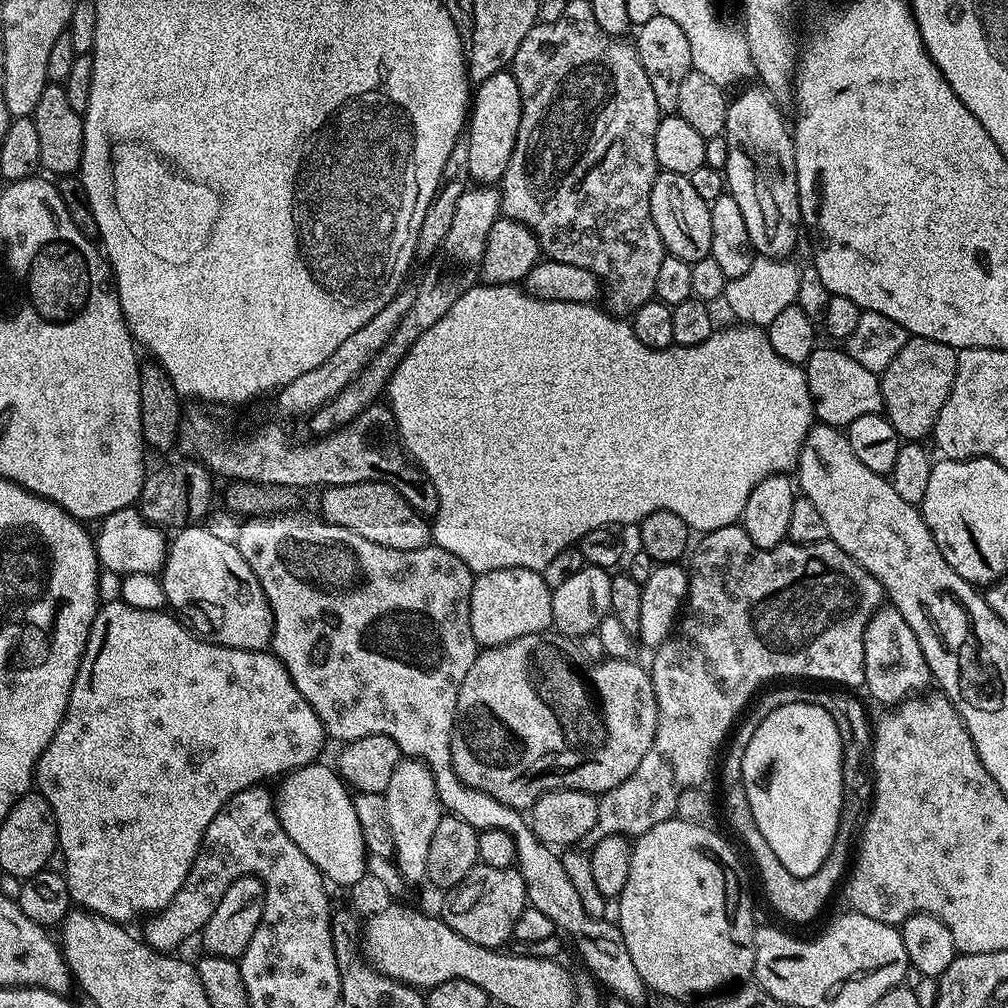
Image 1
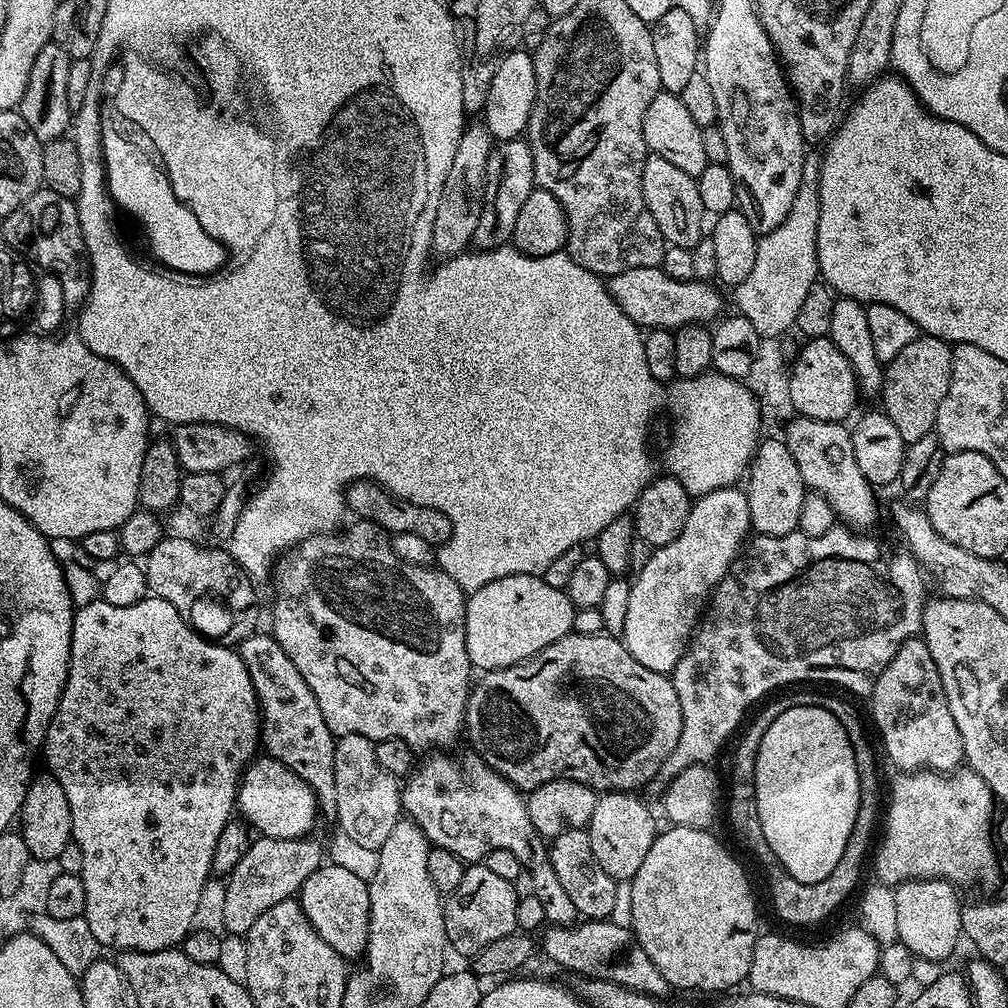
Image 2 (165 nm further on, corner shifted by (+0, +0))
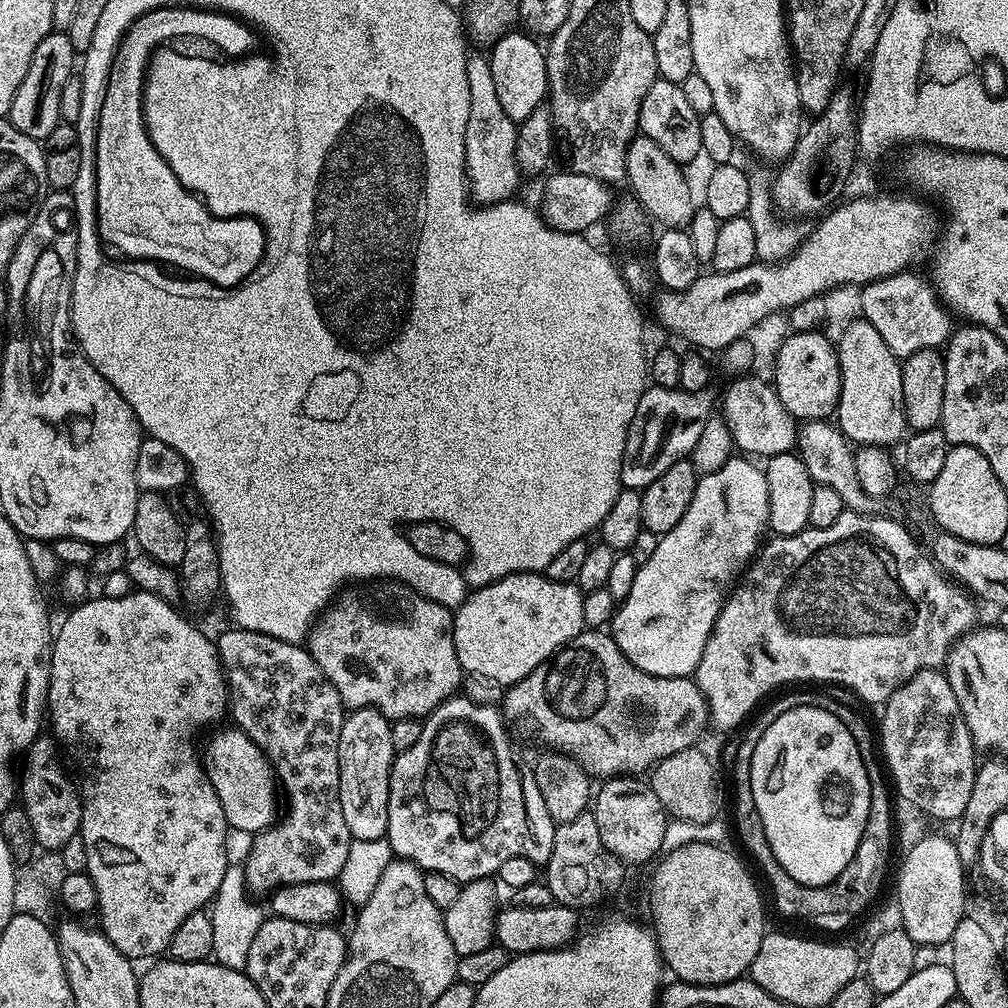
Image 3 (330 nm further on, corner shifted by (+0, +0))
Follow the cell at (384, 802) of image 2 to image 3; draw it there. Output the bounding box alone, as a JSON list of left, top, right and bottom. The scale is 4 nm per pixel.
[340,708,396,840]

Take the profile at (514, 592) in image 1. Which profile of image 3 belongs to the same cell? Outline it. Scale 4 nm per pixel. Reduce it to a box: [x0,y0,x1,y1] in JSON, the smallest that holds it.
[454,574,585,682]

